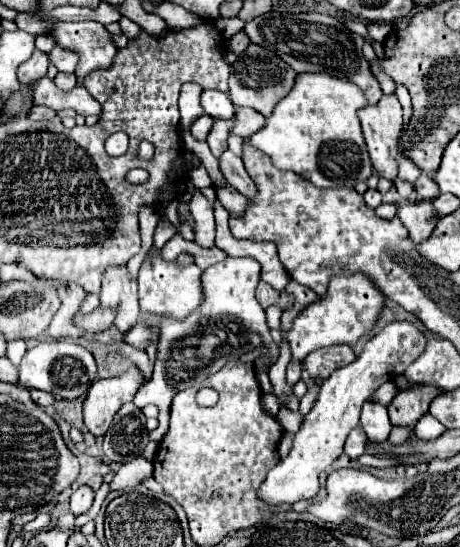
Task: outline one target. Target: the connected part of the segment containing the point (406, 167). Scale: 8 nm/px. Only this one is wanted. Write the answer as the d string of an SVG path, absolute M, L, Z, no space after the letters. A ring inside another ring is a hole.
M399 154L397 162L399 162L399 178L409 180L413 184L419 178L421 168L419 166L413 166L413 162L409 162L409 158L405 158L405 154Z

